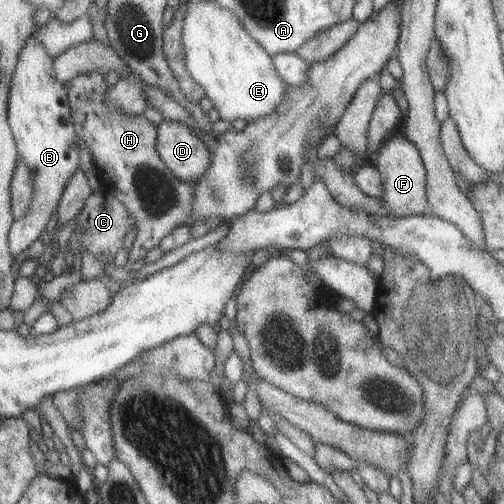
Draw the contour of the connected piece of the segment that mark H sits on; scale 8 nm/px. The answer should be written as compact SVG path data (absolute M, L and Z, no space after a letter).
M91 70L86 76L73 78L66 85L70 118L77 138L83 141L89 154L103 192L110 194L125 206L133 217L136 236L127 252L127 266L144 258L145 253L157 247L159 241L177 226L190 227L193 185L177 180L159 160L155 152L156 130L148 120L129 116L119 110L108 110L102 100L106 85L103 74Z

